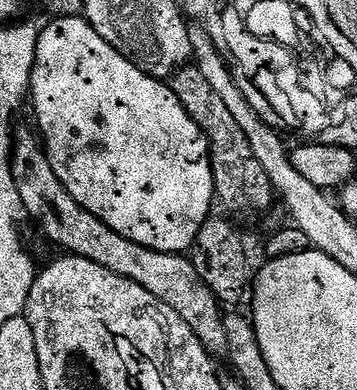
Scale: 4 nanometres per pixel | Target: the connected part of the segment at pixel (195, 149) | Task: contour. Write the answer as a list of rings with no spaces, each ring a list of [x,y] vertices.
[[[83,16],[57,17],[49,22],[48,26],[40,29],[36,62],[32,72],[30,105],[32,101],[33,107],[36,108],[36,121],[40,124],[38,133],[48,153],[50,167],[54,167],[54,175],[58,175],[62,187],[66,187],[66,191],[70,191],[70,195],[78,199],[83,209],[90,211],[90,215],[102,218],[110,228],[118,231],[118,235],[126,239],[134,239],[134,243],[142,243],[142,247],[159,253],[187,254],[196,243],[198,231],[202,231],[204,222],[209,220],[216,196],[212,164],[208,158],[208,141],[204,133],[188,114],[186,107],[182,107],[178,95],[174,95],[171,84],[165,83],[159,77],[151,77],[150,74],[144,73],[130,59],[114,51],[114,47],[110,47],[110,43],[106,43],[106,39],[102,39],[102,35],[98,35],[98,31],[94,31],[94,27]]]

